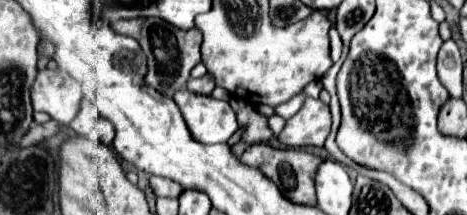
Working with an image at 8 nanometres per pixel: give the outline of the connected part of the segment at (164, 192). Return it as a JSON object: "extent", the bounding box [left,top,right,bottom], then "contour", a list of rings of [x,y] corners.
{"extent":[151,176,183,198],"contour":[[[151,176],[151,188],[155,192],[155,196],[165,196],[165,198],[177,198],[183,188],[179,184],[175,184],[173,180],[167,180],[167,178],[161,178],[161,176]]]}

